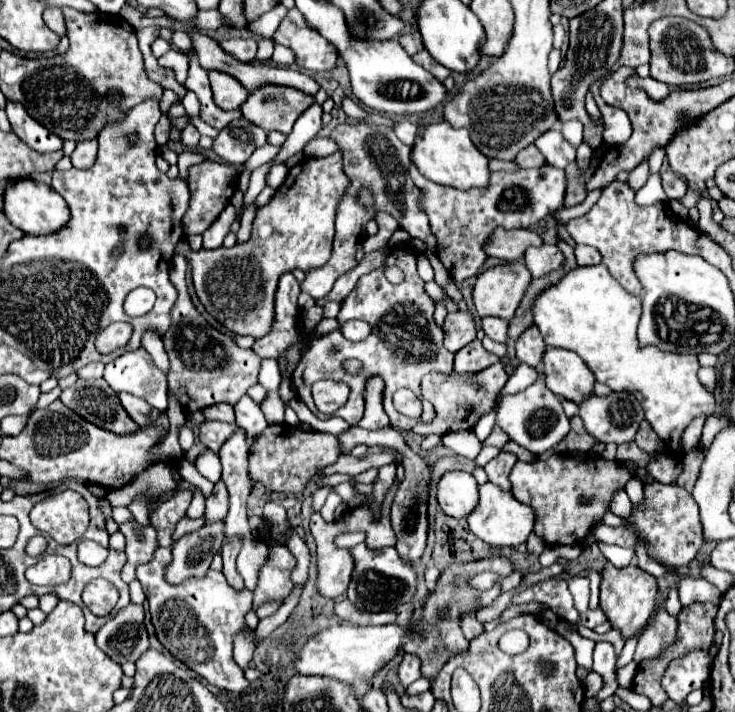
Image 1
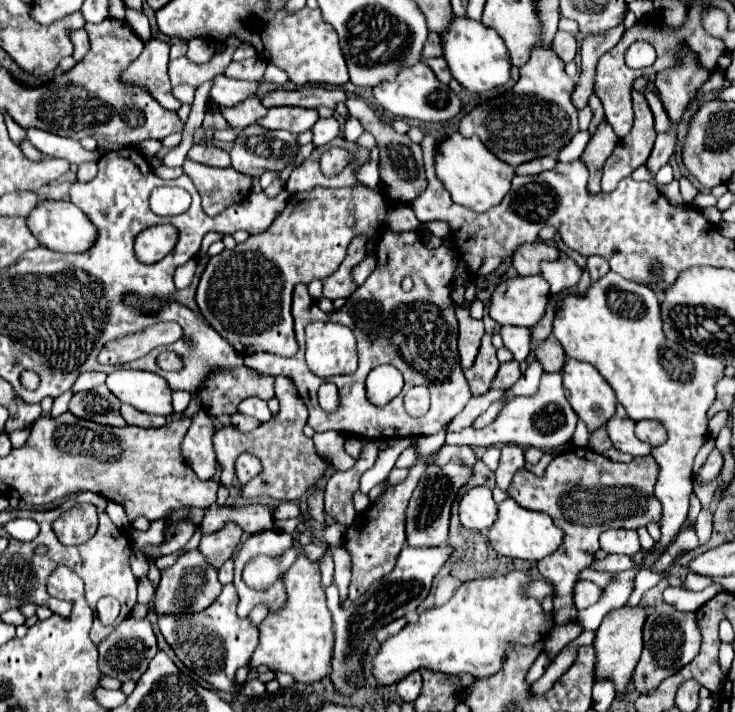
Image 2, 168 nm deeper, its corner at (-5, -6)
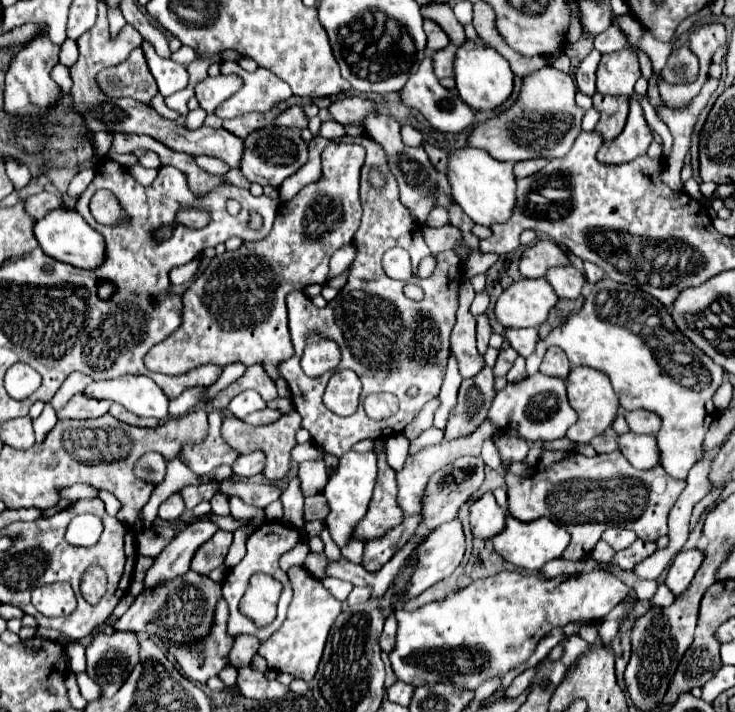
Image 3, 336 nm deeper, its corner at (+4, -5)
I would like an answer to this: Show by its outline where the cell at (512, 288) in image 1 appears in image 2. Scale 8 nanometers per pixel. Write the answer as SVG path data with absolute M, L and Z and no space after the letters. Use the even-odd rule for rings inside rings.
M542 275L514 277L502 281L490 297L490 317L500 325L532 327L546 309L550 287Z

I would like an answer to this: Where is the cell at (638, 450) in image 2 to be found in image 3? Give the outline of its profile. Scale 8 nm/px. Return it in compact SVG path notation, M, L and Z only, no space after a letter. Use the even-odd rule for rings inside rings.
M623 434L619 438L619 448L625 458L639 470L651 470L659 466L659 446L653 434Z

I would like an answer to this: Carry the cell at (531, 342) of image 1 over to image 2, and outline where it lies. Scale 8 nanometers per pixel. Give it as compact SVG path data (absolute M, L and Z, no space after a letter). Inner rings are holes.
M554 335L544 339L544 343L536 347L534 355L536 355L536 361L544 367L544 371L560 371L564 365L564 349Z

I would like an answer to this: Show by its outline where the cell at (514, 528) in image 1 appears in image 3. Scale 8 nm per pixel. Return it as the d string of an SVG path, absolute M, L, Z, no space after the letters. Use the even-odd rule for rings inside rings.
M507 514L505 530L493 538L495 552L501 558L505 558L507 562L511 562L519 568L527 568L531 572L539 572L549 560L559 558L563 554L563 550L569 546L569 542L571 542L571 536L567 534L567 530L553 524L549 518L539 518L533 522L521 522L521 520L515 520L511 514Z

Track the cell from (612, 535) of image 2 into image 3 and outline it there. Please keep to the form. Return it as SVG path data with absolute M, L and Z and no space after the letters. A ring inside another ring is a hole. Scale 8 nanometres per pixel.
M609 528L603 532L603 540L613 548L613 550L625 550L629 544L633 544L637 540L633 530L625 530L625 528Z

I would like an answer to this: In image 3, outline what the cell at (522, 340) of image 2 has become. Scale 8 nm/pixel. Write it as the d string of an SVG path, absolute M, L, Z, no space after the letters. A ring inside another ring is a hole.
M521 328L521 330L507 330L505 334L511 342L511 346L519 352L519 356L527 358L529 354L535 352L535 344L539 340L537 328Z

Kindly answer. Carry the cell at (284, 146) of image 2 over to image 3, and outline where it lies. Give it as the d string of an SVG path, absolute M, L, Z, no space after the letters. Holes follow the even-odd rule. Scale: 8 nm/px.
M267 124L261 130L255 130L245 138L245 156L241 162L241 172L245 174L249 182L279 188L283 180L295 174L305 162L307 162L307 142L301 138L299 130L281 128L281 126L273 128Z

